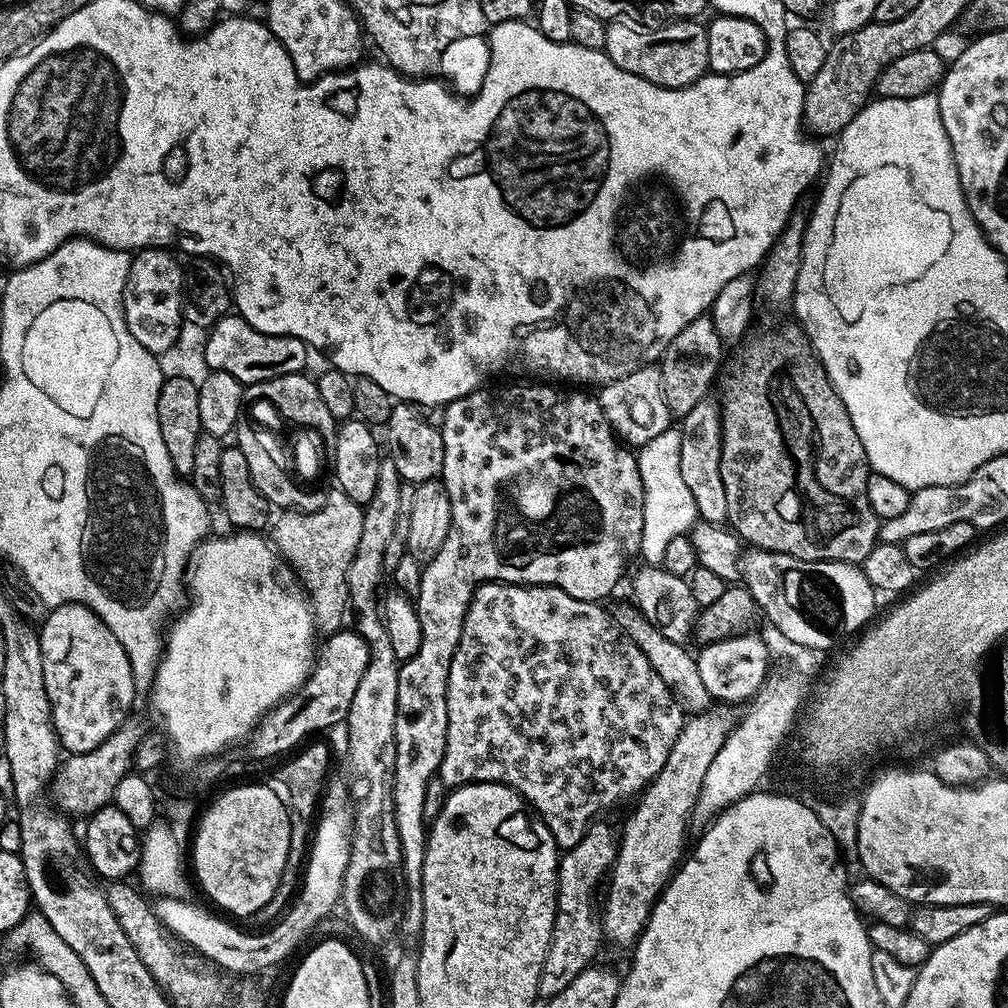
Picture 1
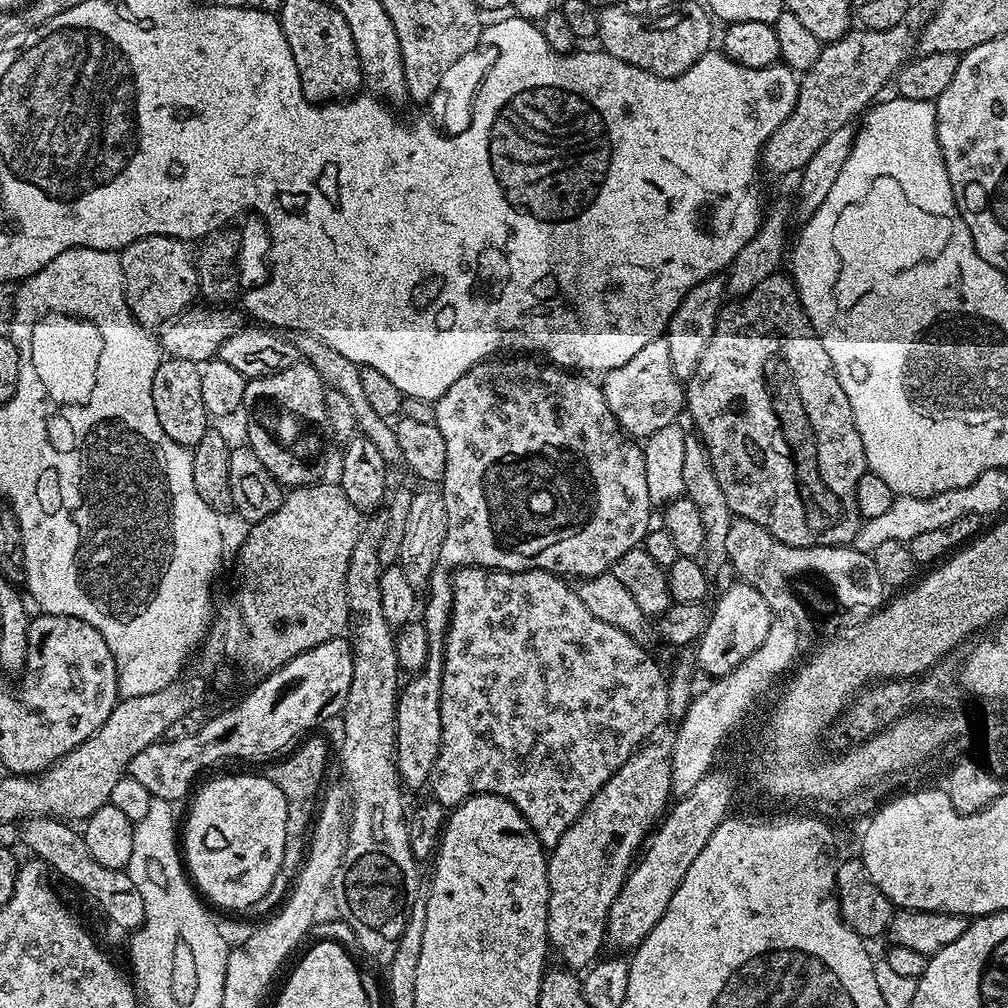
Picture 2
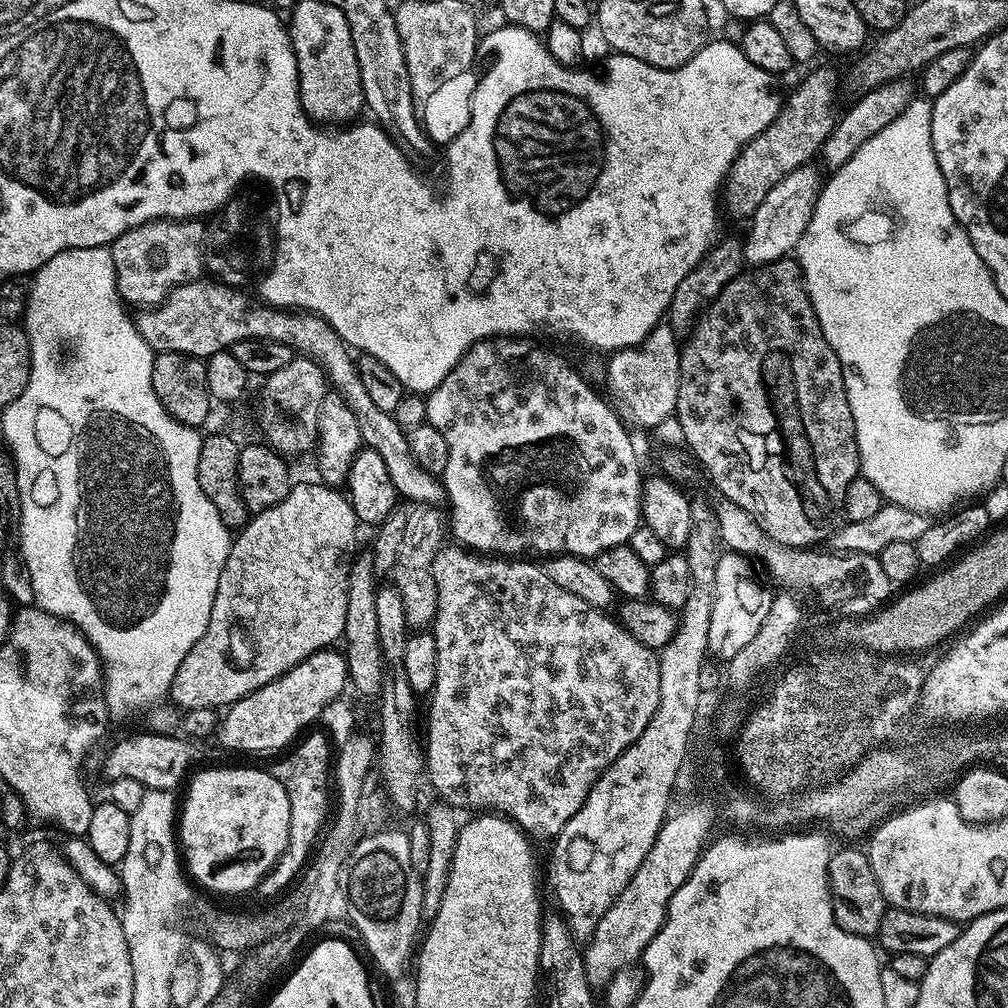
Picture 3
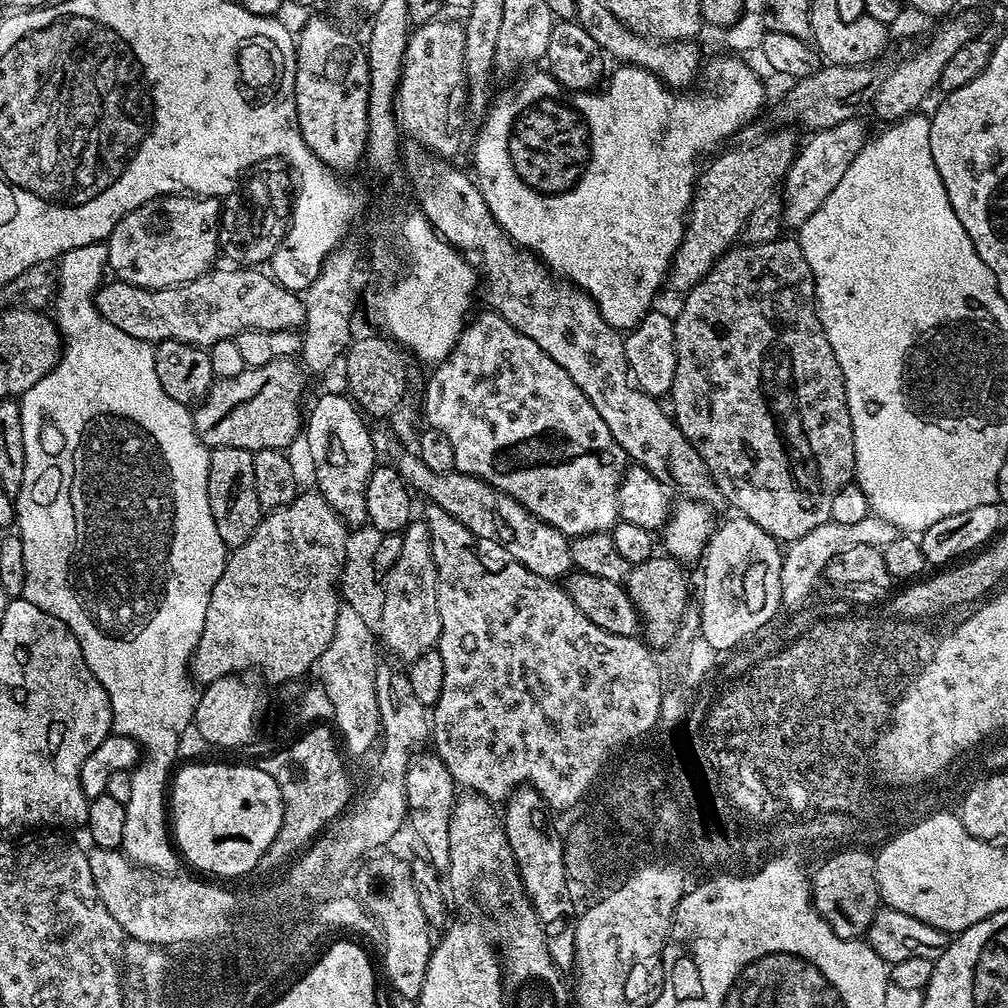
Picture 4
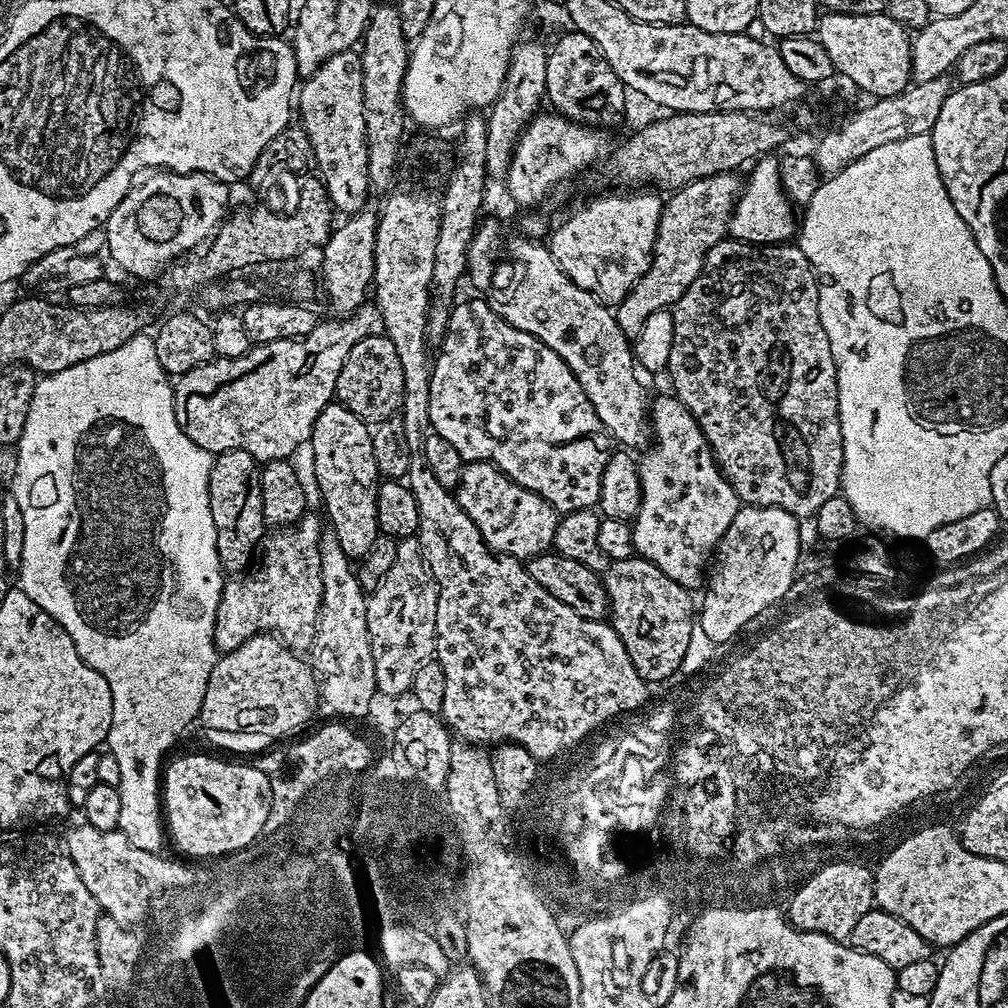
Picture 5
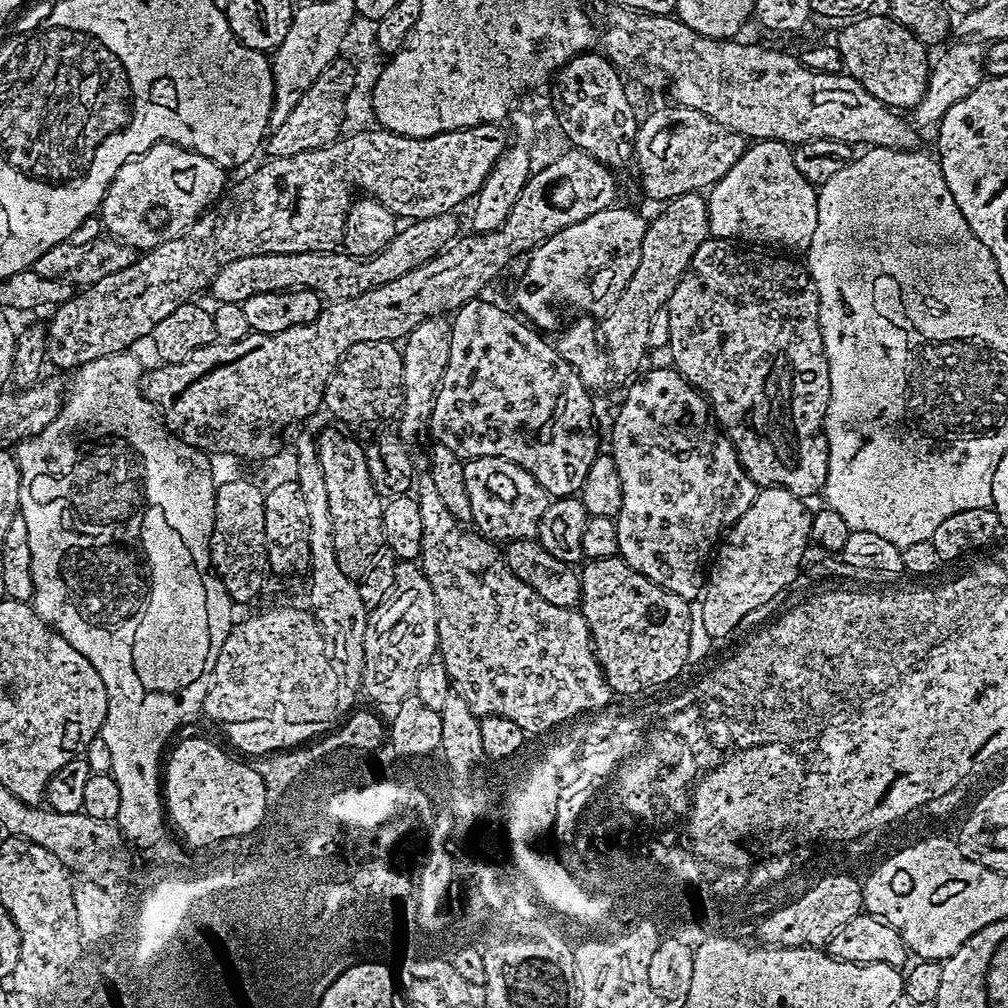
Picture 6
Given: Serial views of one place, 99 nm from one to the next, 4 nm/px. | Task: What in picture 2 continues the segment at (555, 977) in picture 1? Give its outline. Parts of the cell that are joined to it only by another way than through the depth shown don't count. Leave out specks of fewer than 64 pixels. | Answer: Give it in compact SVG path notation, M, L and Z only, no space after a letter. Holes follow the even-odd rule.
M648 742L618 769L594 794L584 812L562 834L548 856L548 943L560 955L559 963L572 970L584 970L597 963L600 947L605 947L608 915L614 898L624 885L624 879L634 867L638 853L645 847L650 833L665 815L672 794L672 757L669 745Z

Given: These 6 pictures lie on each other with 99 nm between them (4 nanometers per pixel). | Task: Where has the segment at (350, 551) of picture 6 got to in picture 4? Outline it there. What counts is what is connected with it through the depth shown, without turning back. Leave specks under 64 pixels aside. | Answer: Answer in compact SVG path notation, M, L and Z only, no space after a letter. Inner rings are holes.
M324 392L306 412L306 436L308 432L308 456L316 471L316 484L327 502L345 525L368 523L366 514L366 486L370 474L378 467L378 453L369 425L359 408L347 395Z

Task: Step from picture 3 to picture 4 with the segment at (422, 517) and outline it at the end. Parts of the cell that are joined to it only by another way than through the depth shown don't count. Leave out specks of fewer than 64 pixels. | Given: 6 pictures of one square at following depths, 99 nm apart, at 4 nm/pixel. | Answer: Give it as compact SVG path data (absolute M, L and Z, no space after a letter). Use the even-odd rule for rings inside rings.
M423 518L413 519L402 533L402 548L391 569L383 573L385 601L378 606L378 640L400 662L411 662L440 643L440 619L436 597L436 567L430 546L430 530Z

